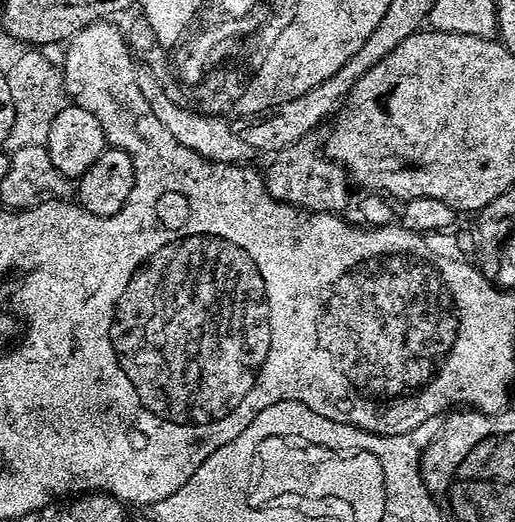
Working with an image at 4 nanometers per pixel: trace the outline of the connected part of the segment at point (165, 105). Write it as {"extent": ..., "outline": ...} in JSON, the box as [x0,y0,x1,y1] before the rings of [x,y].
{"extent":[137,70,251,165],"outline":[[[142,70],[138,74],[137,80],[139,89],[143,89],[143,97],[147,97],[147,105],[151,105],[151,113],[155,113],[155,117],[159,117],[159,121],[170,131],[171,137],[175,137],[175,141],[179,141],[179,145],[187,145],[187,149],[195,149],[195,153],[216,163],[241,165],[248,160],[245,158],[251,155],[251,148],[247,145],[247,141],[243,141],[233,132],[232,122],[228,118],[226,120],[216,119],[213,115],[200,115],[193,107],[175,105],[175,101],[171,101],[171,97],[167,97],[163,85],[159,85],[159,81],[150,71]]]}

